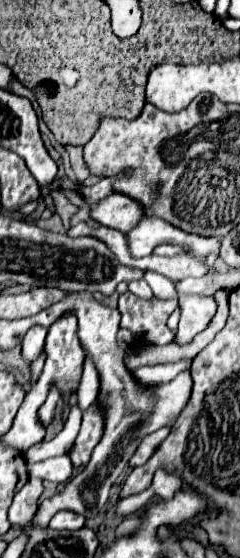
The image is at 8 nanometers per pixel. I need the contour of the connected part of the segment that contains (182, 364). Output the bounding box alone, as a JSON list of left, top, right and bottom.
[133,360,191,388]

